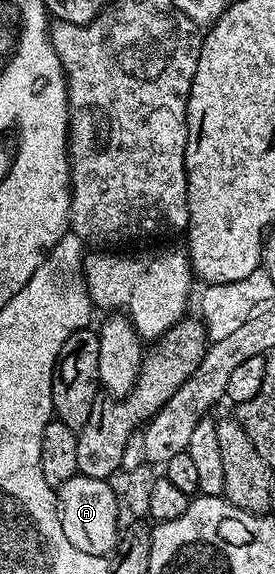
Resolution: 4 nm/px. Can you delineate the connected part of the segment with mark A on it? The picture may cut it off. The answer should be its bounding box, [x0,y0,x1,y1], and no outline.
[57,476,119,557]

